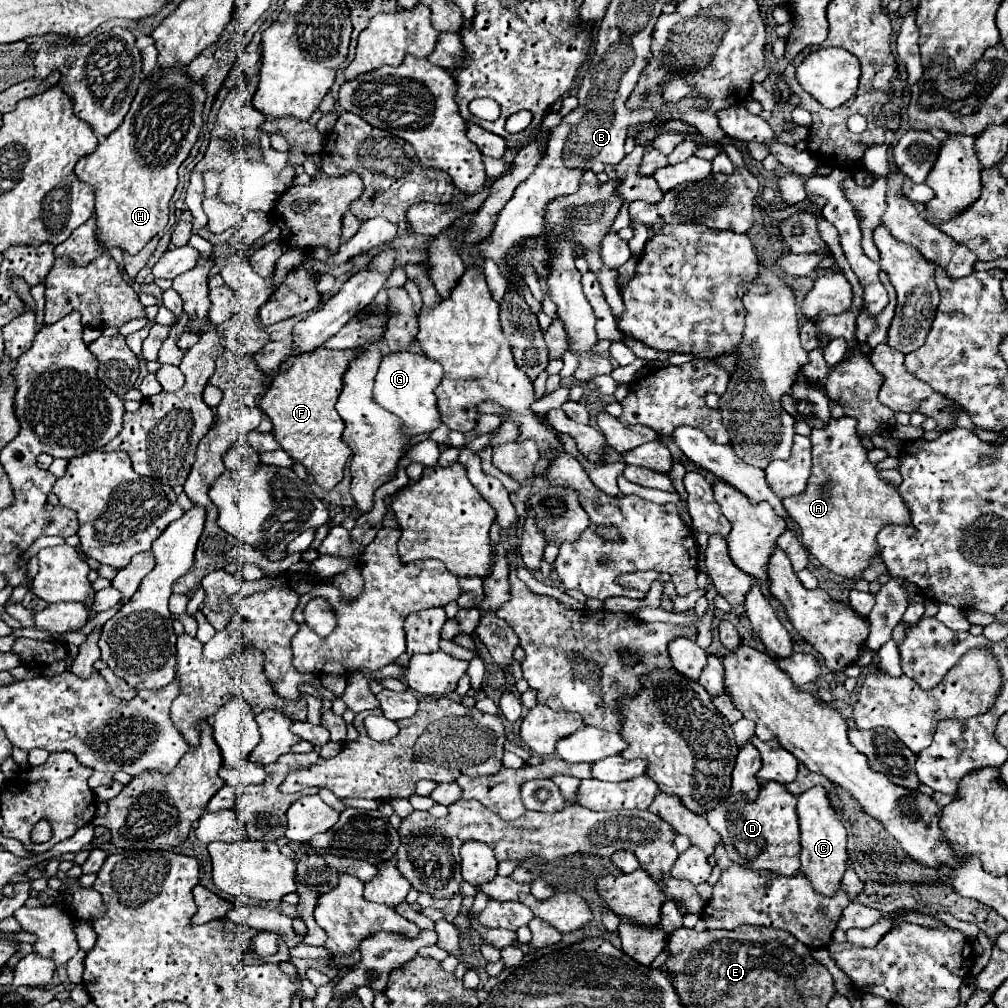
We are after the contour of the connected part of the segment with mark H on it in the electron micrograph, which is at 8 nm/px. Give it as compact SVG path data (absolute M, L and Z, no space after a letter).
M179 68L155 70L151 78L145 78L139 84L129 116L125 116L121 128L117 128L113 136L101 140L93 154L77 162L75 176L95 190L97 240L107 252L111 248L121 248L123 252L133 256L141 252L141 248L167 226L169 200L177 186L177 170L189 156L203 124L201 120L203 102L205 102L205 90L201 82L189 80L189 76L185 76L185 72Z

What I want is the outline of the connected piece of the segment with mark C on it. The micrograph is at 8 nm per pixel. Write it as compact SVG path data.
M821 786L811 788L799 796L797 814L801 824L801 872L811 880L815 892L823 896L833 896L839 890L841 878L847 870L845 826L841 824L837 812L831 808L827 792Z

